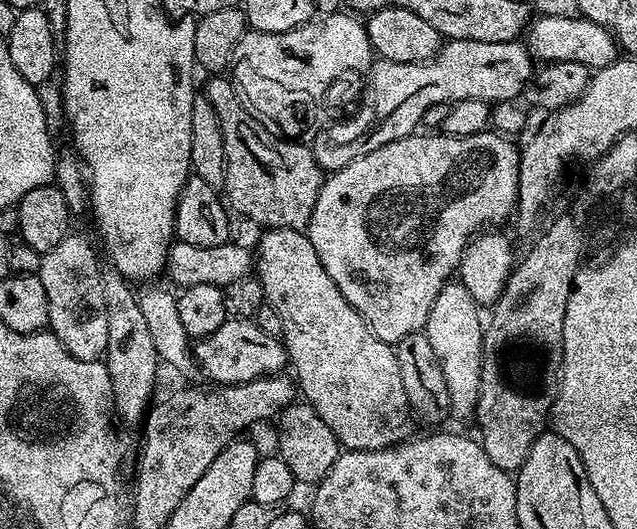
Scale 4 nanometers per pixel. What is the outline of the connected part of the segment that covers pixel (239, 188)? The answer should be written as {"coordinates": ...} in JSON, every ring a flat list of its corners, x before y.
{"coordinates":[[213,74,208,77,203,88,203,95,214,107,218,115,219,126,222,127,223,146,226,150,226,174,223,187,227,204,234,213,246,216,262,229,296,228,304,229,311,218,311,210,315,210,315,198,319,198,319,190,323,183,323,169,318,157,308,148,308,143,282,138,276,132,270,132,248,108,234,88,232,79,225,74]]}

